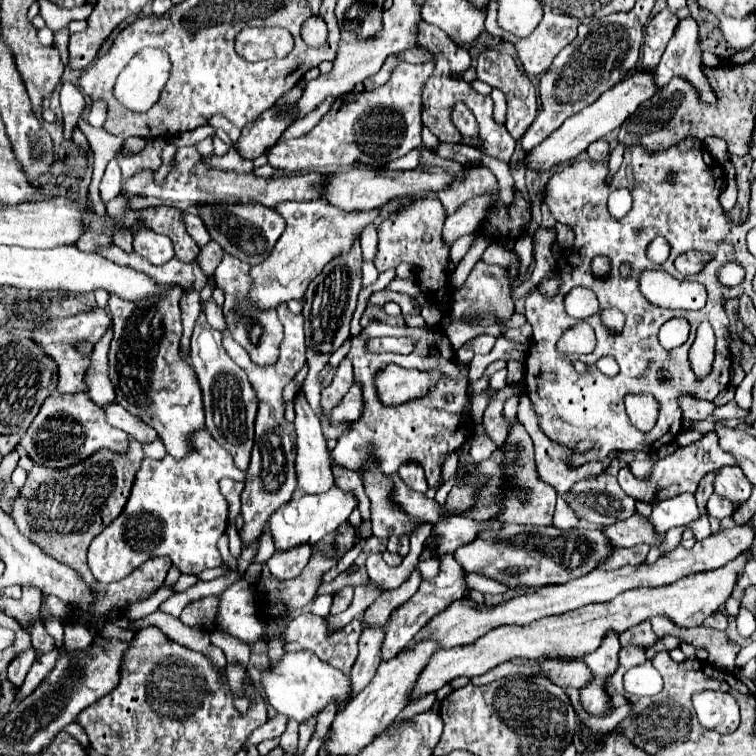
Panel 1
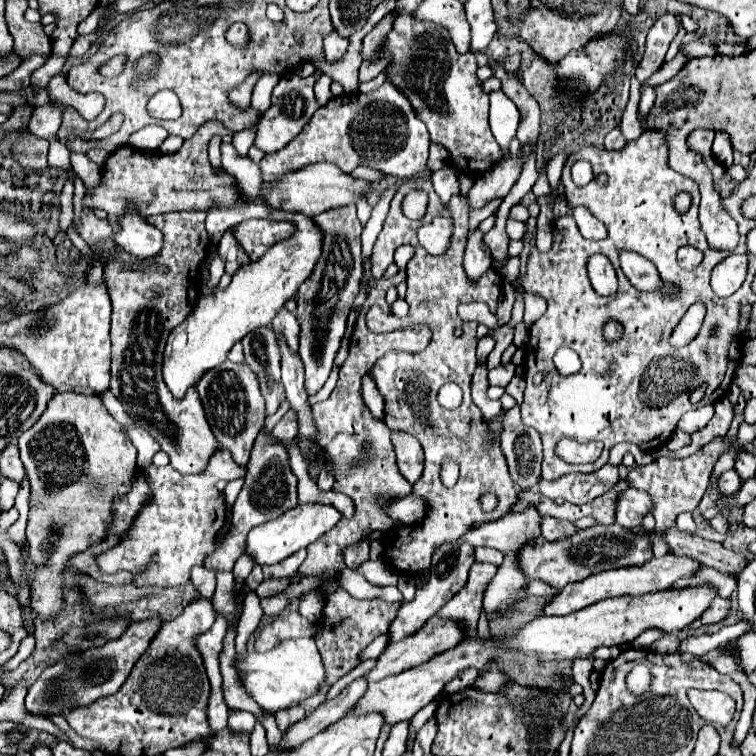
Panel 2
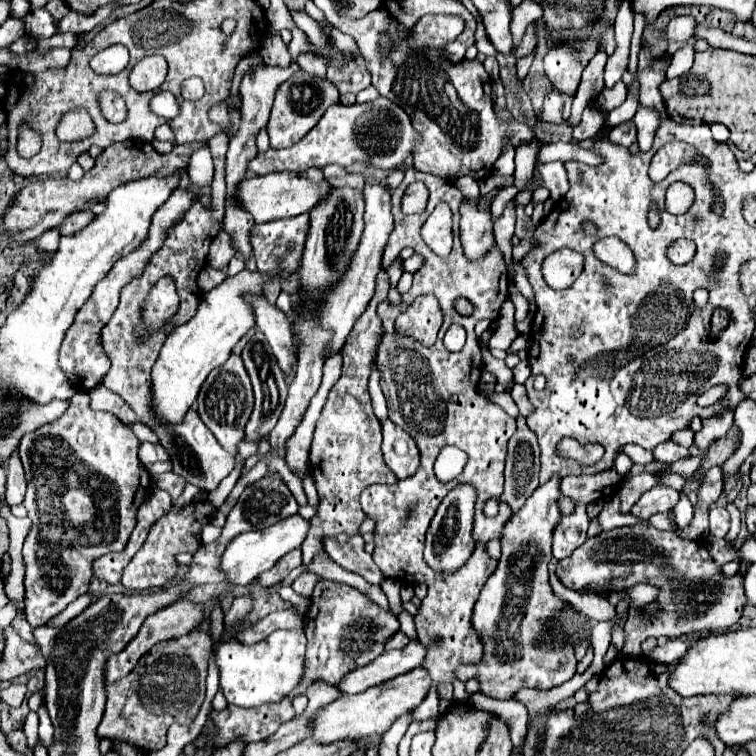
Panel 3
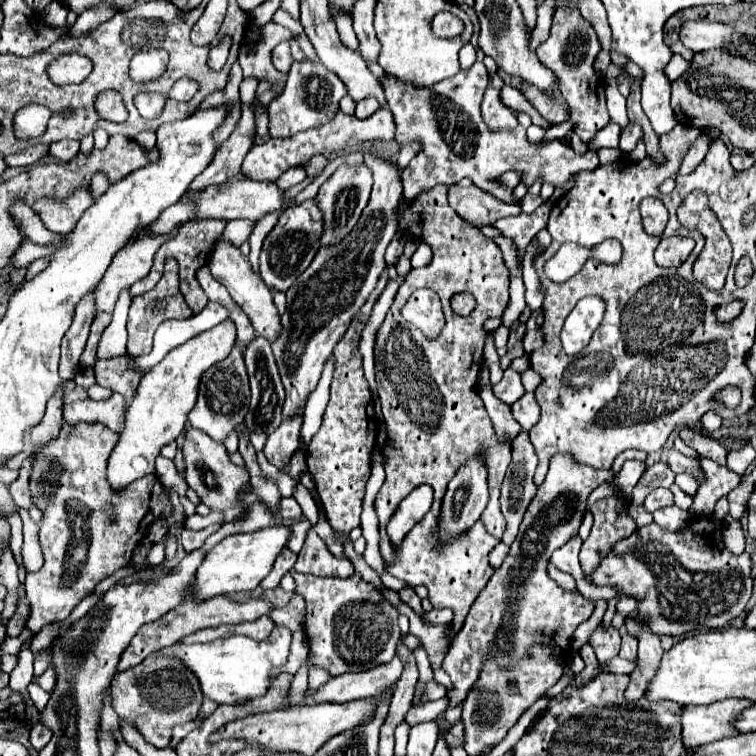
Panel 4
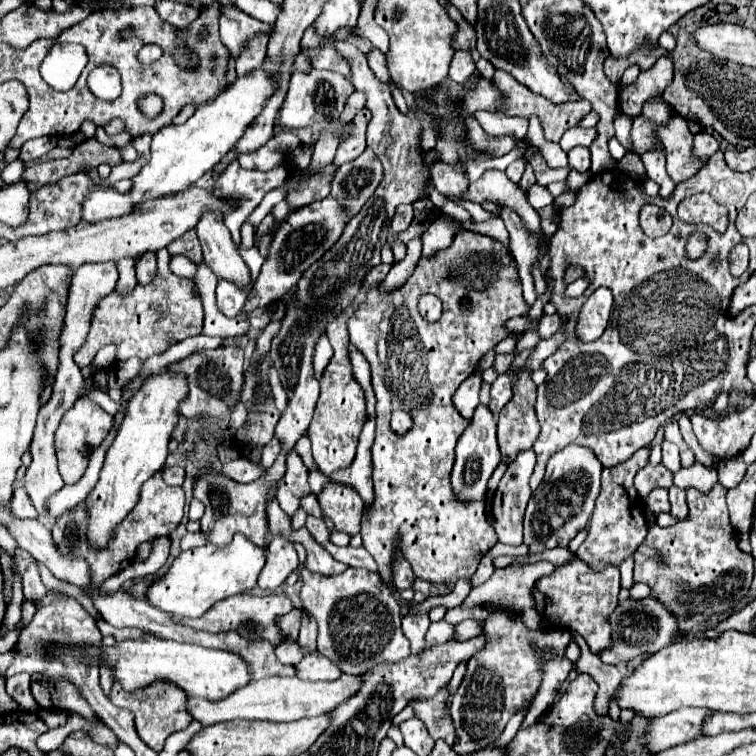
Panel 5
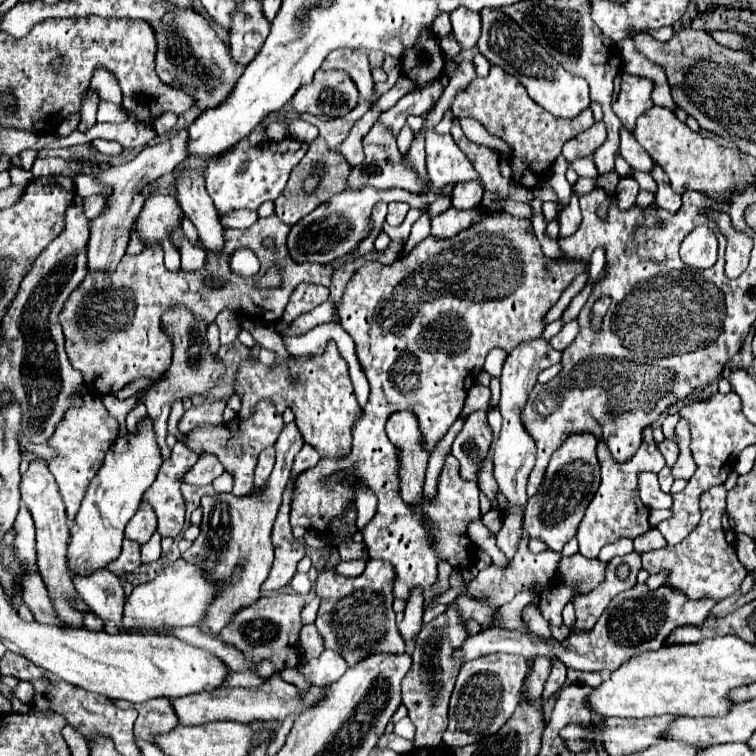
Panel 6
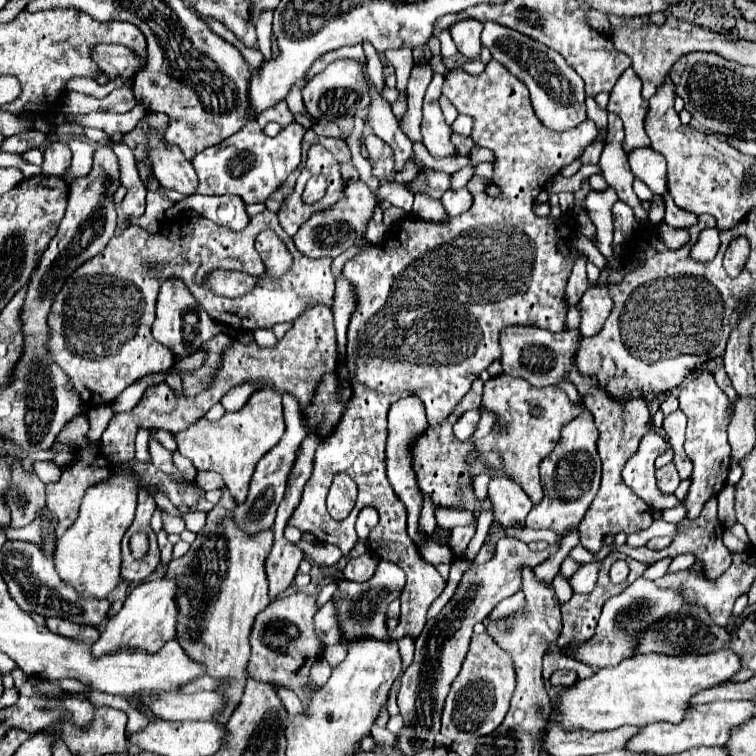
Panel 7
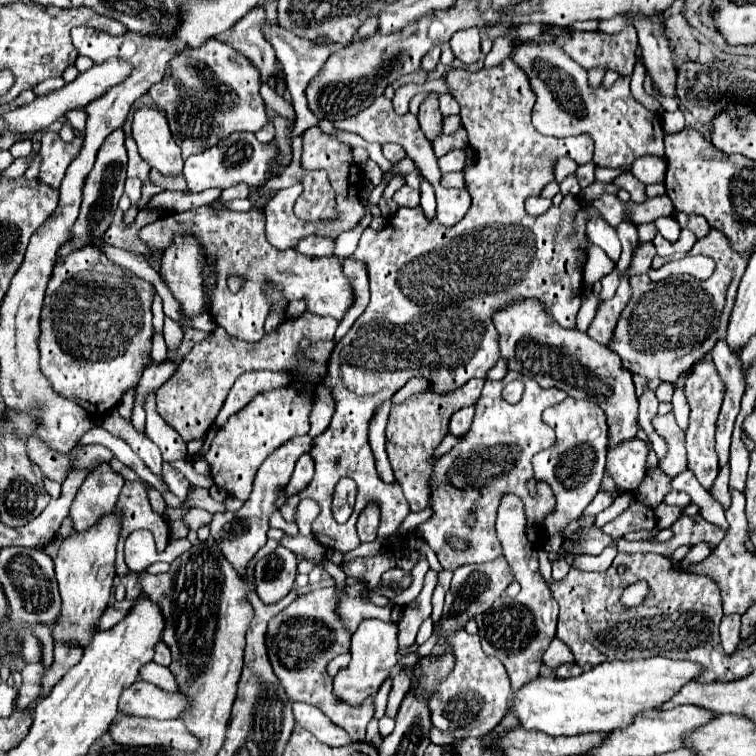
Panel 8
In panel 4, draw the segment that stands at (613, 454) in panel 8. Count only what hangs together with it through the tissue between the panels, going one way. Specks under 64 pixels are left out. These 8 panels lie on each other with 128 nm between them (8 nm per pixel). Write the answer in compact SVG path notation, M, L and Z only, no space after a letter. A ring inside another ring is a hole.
M672 448L670 454L668 454L668 466L670 466L670 470L674 470L676 474L678 474L678 472L692 472L692 474L696 474L698 482L702 482L702 478L704 478L698 460L692 460L692 458L680 454L676 448ZM658 488L658 490L650 492L646 502L644 502L648 512L656 512L656 510L672 506L672 504L674 504L674 496L672 496L672 492L668 488Z

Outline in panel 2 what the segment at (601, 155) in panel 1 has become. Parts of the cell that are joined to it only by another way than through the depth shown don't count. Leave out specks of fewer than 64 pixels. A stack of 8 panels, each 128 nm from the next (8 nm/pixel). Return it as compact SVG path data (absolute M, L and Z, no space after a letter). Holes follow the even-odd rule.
M620 126L612 128L612 130L606 134L606 138L604 138L604 148L606 148L606 150L622 150L626 144L628 144L628 142L624 140L624 136L622 136L622 132L620 132Z

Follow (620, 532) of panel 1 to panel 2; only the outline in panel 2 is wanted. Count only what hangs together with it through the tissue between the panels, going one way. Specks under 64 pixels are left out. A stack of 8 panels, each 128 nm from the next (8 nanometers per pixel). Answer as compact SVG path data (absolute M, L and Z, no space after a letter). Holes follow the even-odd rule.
M678 528L670 530L670 534L666 534L666 542L674 554L690 556L690 558L698 560L702 566L730 572L734 576L740 574L746 566L746 560L740 554L726 550L720 542L712 542L712 540L704 540L700 536L684 534Z

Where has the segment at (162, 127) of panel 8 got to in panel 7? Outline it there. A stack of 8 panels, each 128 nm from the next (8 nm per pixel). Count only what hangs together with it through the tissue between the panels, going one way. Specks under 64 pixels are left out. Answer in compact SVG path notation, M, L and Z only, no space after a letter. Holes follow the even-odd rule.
M150 128L146 132L146 144L148 144L148 158L152 164L152 172L158 178L158 182L164 188L172 188L184 196L192 194L196 184L196 174L192 164L178 150L178 146L166 144L164 136L156 128Z

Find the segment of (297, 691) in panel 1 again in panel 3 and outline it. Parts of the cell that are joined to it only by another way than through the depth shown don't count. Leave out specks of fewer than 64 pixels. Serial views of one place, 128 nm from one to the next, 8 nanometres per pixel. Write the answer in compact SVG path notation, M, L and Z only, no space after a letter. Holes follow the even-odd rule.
M276 630L262 642L244 644L238 640L222 640L214 646L214 662L220 670L220 690L228 704L260 706L282 700L296 688L304 672L306 636L302 630Z

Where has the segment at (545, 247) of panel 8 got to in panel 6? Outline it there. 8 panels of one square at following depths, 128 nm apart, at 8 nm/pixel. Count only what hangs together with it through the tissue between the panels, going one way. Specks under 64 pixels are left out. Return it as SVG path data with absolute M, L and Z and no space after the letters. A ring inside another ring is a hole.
M492 66L486 78L474 78L464 90L454 96L450 108L454 114L468 114L480 120L492 136L502 138L512 148L512 180L524 188L534 188L538 182L544 182L546 176L550 176L552 164L560 156L562 146L594 124L590 108L574 118L574 122L546 114L546 110L542 110L542 106L538 106L526 94L526 88L514 76L506 74L500 66ZM480 210L480 214L482 214L480 222L472 224L468 230L456 234L454 238L436 240L434 236L428 236L426 240L416 244L410 252L402 252L400 258L388 266L370 260L366 262L366 266L354 272L342 294L338 316L342 328L352 336L356 344L356 356L370 382L370 398L362 408L362 416L354 422L350 454L340 460L322 458L306 474L300 474L296 482L298 494L294 494L290 524L302 526L306 530L312 528L320 534L328 534L332 520L342 516L347 507L355 503L352 482L342 480L338 484L328 484L324 482L324 478L348 472L350 476L356 478L356 482L360 482L362 486L370 488L376 494L378 512L374 520L370 520L362 530L364 544L370 558L380 558L394 564L394 570L398 572L398 580L394 584L394 596L402 600L408 600L414 588L420 588L428 596L428 600L436 596L436 582L438 582L436 566L440 560L450 562L454 568L468 568L474 562L474 546L472 540L468 538L466 526L470 520L480 518L480 508L478 508L478 486L474 482L462 480L458 460L454 456L446 458L446 464L440 474L438 496L434 500L424 500L418 508L410 508L406 502L402 502L398 494L398 454L392 442L386 438L384 430L386 418L396 410L414 410L424 432L426 448L434 450L434 446L444 438L448 428L460 416L466 394L470 386L476 382L476 376L484 366L486 354L492 348L502 348L510 352L514 346L518 346L518 342L540 338L546 328L544 318L548 310L558 302L560 294L574 280L574 276L586 270L584 264L572 264L562 260L554 262L552 258L546 258L532 232L530 220L514 218L506 212ZM422 518L428 518L438 524L436 542L426 534Z

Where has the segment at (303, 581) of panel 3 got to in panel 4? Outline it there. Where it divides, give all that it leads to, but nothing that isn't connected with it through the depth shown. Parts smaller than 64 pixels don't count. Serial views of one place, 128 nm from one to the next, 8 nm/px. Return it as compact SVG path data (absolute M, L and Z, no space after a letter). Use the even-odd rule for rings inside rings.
M296 594L286 608L282 608L282 610L272 610L268 616L270 616L270 620L272 620L276 626L284 626L284 628L288 628L290 632L298 632L298 630L302 630L302 626L304 626L304 614L306 614L304 602L302 602L302 598L298 598L298 594Z

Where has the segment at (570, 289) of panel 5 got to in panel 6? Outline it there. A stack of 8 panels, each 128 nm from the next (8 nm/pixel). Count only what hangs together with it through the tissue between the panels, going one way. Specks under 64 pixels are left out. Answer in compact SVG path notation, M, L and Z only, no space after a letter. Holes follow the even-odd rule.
M597 248L590 259L590 264L588 266L588 283L592 282L596 277L599 276L600 272L605 266L605 251L602 248Z

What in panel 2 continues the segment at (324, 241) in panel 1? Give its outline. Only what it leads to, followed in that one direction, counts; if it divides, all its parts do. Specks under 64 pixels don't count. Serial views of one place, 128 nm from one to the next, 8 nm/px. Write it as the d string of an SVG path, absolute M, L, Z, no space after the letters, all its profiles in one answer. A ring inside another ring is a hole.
M258 202L248 206L222 206L212 204L206 212L206 230L210 240L220 240L220 236L234 226L236 222L244 222L248 218L270 218L270 220L292 220L296 224L296 232L286 240L274 244L264 258L258 262L250 262L242 266L234 276L228 288L220 290L218 286L206 296L200 298L190 312L190 318L182 322L170 336L164 348L162 362L162 378L176 400L182 400L186 390L196 386L196 382L212 368L220 366L230 348L242 340L248 332L270 326L274 314L298 292L298 286L310 276L318 262L318 254L322 252L322 232L316 230L310 218L298 218L298 214L270 214L270 210L262 210Z

